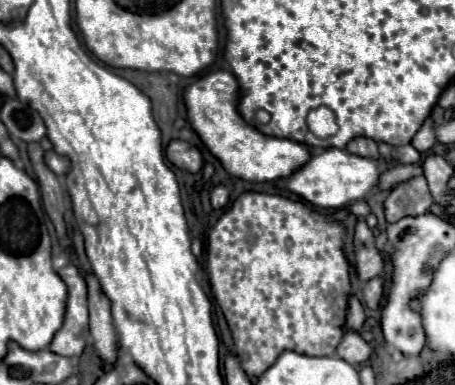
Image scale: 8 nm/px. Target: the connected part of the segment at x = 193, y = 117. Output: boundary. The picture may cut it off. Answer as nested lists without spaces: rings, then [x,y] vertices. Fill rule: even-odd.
[[[213,71],[185,89],[185,105],[191,127],[199,133],[207,149],[221,161],[227,173],[251,183],[287,179],[311,159],[311,147],[291,139],[259,133],[239,113],[239,83],[229,71]]]

